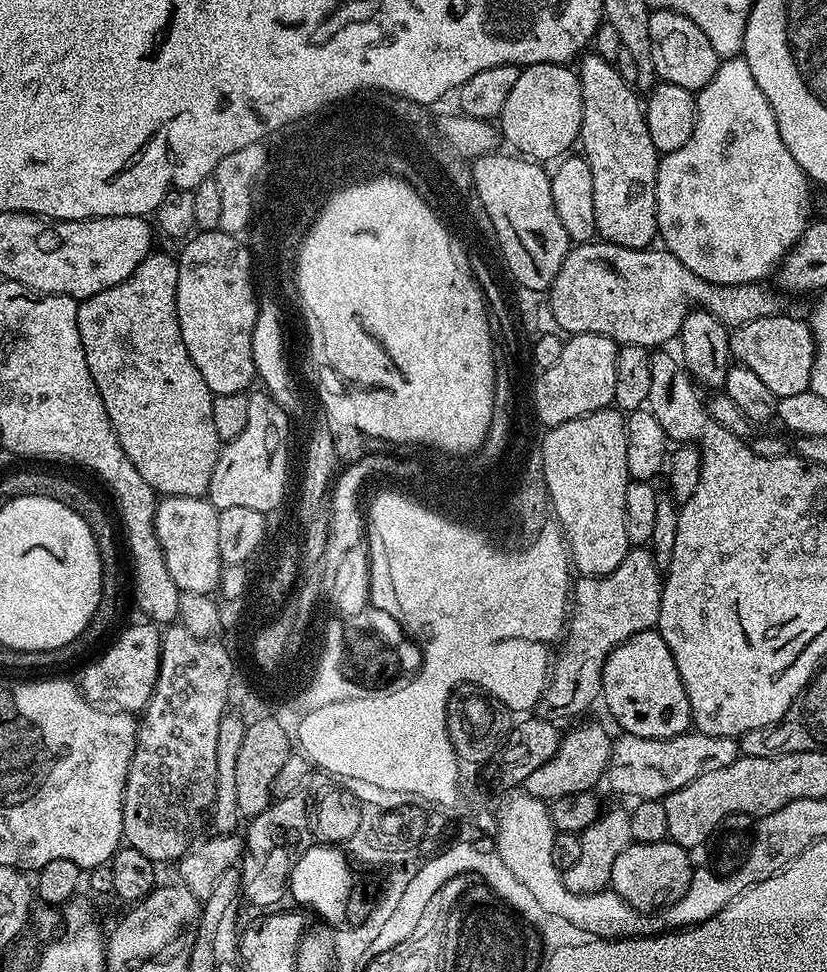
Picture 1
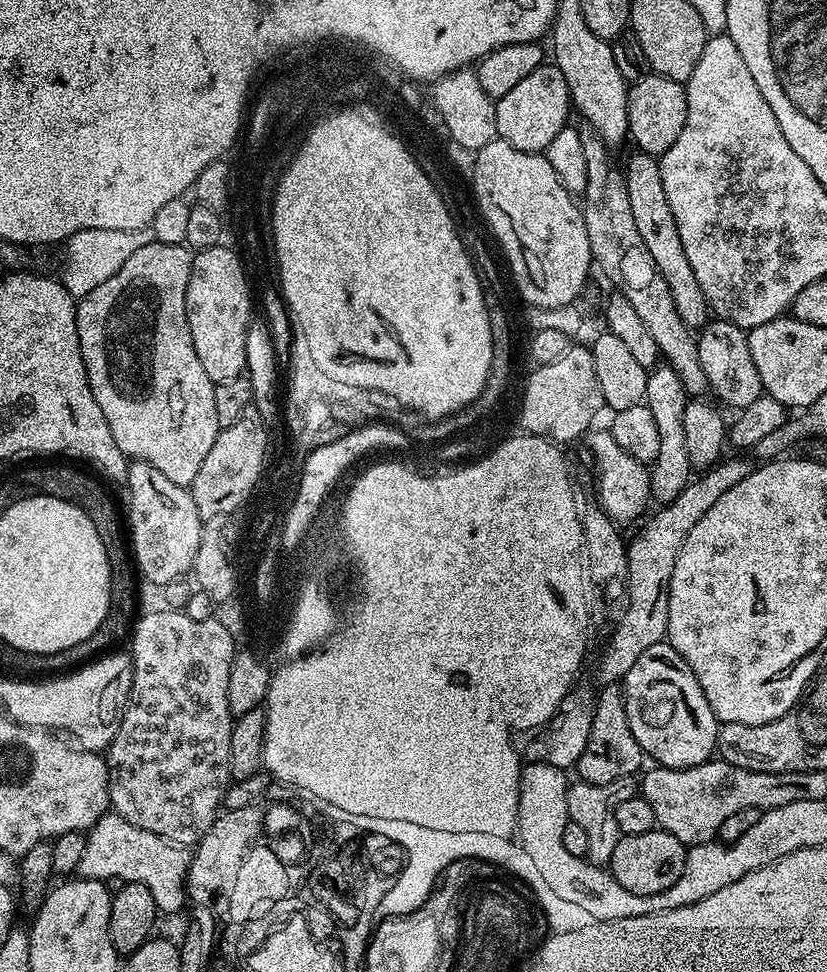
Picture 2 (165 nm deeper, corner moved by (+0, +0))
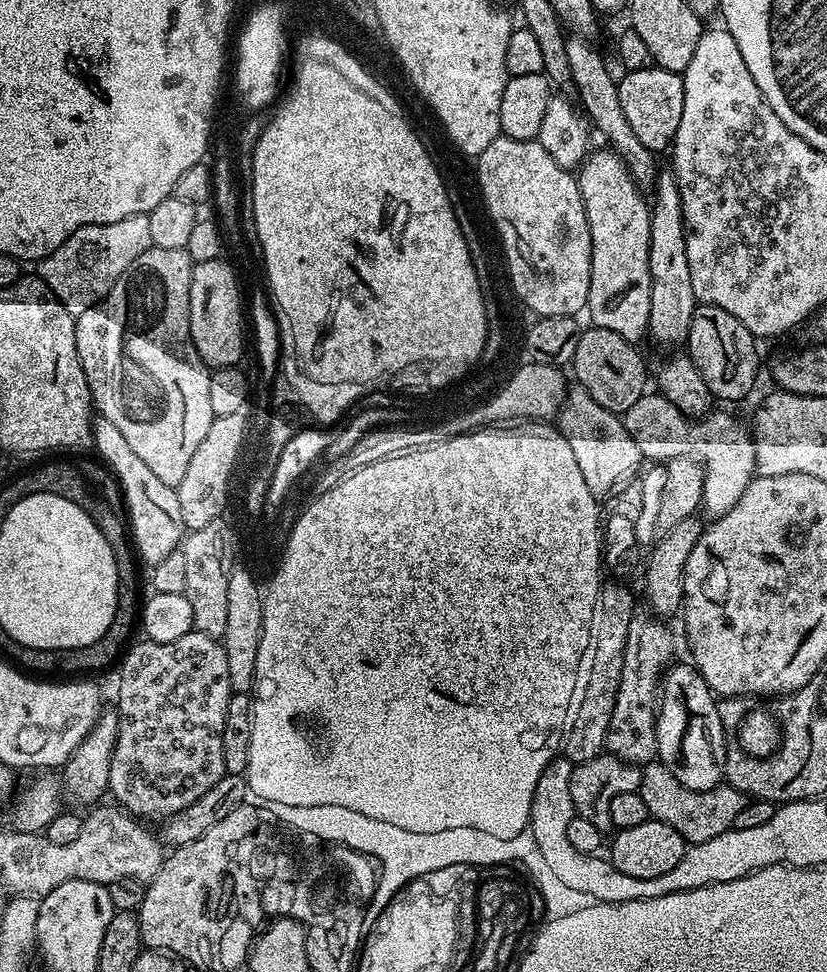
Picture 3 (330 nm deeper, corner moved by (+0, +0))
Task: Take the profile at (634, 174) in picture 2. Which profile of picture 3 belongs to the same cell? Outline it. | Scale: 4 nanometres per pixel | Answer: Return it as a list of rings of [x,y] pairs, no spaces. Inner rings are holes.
[[[579,34],[569,35],[565,39],[566,58],[570,62],[572,86],[575,95],[580,95],[579,107],[582,109],[583,115],[590,121],[591,127],[595,131],[597,128],[604,135],[604,140],[608,143],[605,145],[622,158],[626,170],[630,170],[632,181],[641,190],[651,189],[655,185],[658,175],[657,153],[646,150],[646,146],[642,146],[641,140],[635,136],[630,122],[626,119],[626,113],[622,111],[622,102],[618,102],[617,77],[615,75],[612,77],[608,73],[603,58],[592,49],[590,43],[592,42],[589,39]]]

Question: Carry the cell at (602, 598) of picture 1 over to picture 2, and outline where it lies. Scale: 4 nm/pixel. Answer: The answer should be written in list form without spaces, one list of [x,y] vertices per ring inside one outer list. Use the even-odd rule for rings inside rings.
[[[744,456],[728,459],[721,459],[689,480],[686,490],[682,490],[682,494],[678,494],[674,502],[657,507],[657,512],[653,511],[643,521],[644,529],[633,540],[627,541],[628,609],[617,622],[616,629],[608,640],[608,649],[600,656],[596,672],[600,675],[601,685],[623,681],[630,666],[634,666],[634,662],[642,658],[643,652],[667,637],[668,587],[674,574],[674,562],[678,562],[678,550],[682,550],[682,542],[686,542],[686,534],[694,530],[694,522],[698,522],[698,518],[702,518],[702,514],[706,514],[706,510],[710,510],[710,506],[714,506],[714,502],[718,502],[718,498],[726,494],[730,486],[738,486],[738,482],[742,482],[742,478],[749,476],[758,466],[757,461],[747,460]]]

